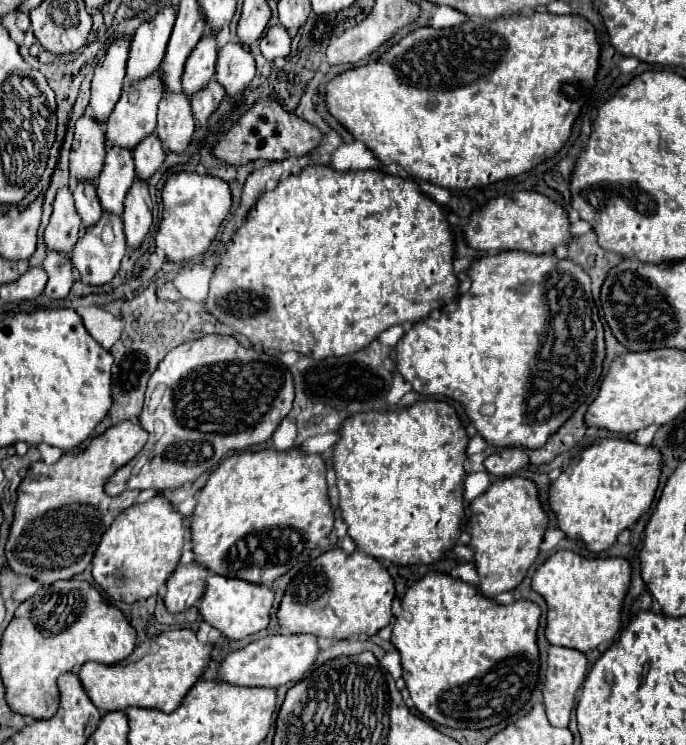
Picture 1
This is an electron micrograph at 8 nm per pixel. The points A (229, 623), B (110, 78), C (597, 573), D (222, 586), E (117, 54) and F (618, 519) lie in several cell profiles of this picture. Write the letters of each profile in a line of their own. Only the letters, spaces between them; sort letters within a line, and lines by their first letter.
A D
B E
C
F

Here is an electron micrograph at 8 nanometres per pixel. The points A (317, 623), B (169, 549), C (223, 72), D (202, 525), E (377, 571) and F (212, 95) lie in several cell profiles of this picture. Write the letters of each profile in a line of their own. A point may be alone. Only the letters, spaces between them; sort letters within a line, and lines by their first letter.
A E
B
C
D
F

